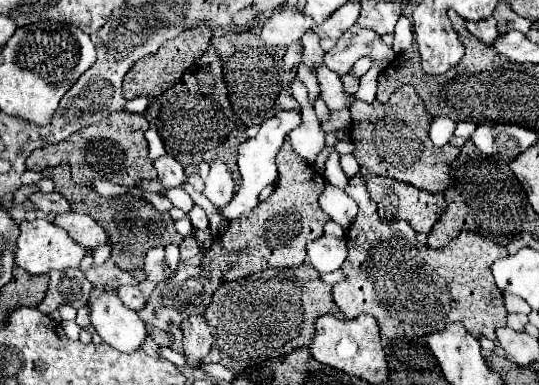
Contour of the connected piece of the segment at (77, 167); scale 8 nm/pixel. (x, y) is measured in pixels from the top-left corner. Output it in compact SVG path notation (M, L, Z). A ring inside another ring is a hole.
M129 111L111 113L109 119L105 119L103 123L81 129L79 133L71 135L67 141L51 143L47 147L35 149L27 157L25 165L29 171L43 171L43 169L55 167L59 163L69 163L71 177L77 185L89 187L97 179L109 179L109 181L125 185L125 187L135 187L139 177L143 177L143 179L157 177L157 171L147 157L147 141L145 141L147 129L149 129L149 123L143 115L135 115Z

